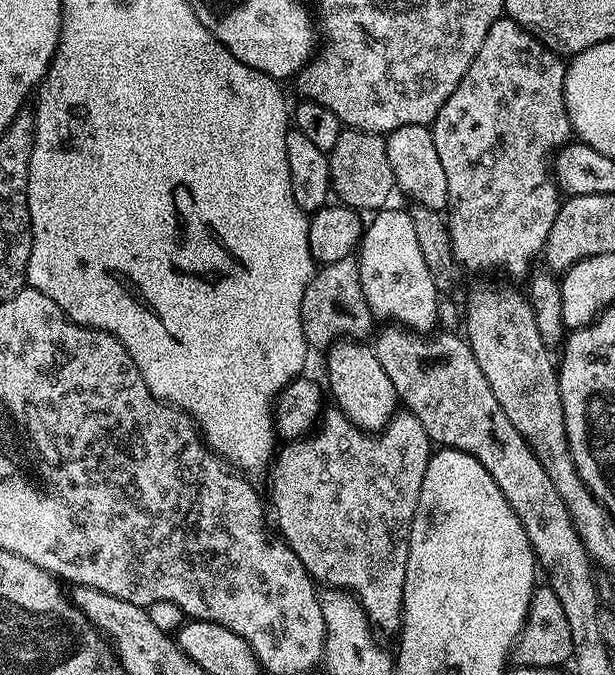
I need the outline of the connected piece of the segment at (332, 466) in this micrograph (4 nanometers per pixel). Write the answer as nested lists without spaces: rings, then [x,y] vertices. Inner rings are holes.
[[[329,408],[329,412],[327,409],[319,417],[315,431],[285,443],[275,453],[267,473],[266,500],[270,505],[270,516],[276,519],[276,528],[281,532],[277,533],[302,562],[313,581],[325,580],[328,583],[325,585],[333,589],[351,592],[364,607],[368,623],[377,633],[396,634],[400,631],[404,614],[404,583],[412,519],[420,501],[426,466],[434,456],[434,445],[426,430],[422,430],[422,422],[407,410],[397,411],[384,429],[373,434],[354,426],[339,408]]]

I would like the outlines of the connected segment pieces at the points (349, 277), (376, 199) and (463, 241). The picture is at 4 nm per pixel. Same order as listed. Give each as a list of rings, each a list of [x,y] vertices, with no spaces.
[[[355,259],[339,260],[313,271],[306,286],[306,294],[302,294],[302,334],[309,349],[327,350],[337,340],[345,338],[367,341],[374,332],[372,324],[374,325],[374,317],[366,302],[366,294],[362,294],[360,265]]]
[[[345,127],[338,134],[338,142],[334,142],[334,150],[328,153],[330,178],[332,179],[332,192],[335,199],[345,208],[363,210],[368,214],[375,214],[381,208],[389,207],[392,192],[397,191],[394,170],[390,168],[390,158],[386,154],[386,139],[379,132],[363,132],[357,128]]]
[[[507,18],[495,20],[486,34],[486,42],[482,42],[474,62],[470,62],[470,70],[466,70],[466,74],[454,90],[454,94],[450,94],[450,98],[446,98],[442,110],[438,110],[435,120],[432,121],[430,125],[432,137],[434,146],[438,149],[438,158],[442,158],[442,170],[446,174],[446,186],[448,187],[448,203],[450,213],[452,212],[452,216],[447,217],[450,242],[456,263],[461,269],[469,268],[472,272],[484,272],[487,268],[505,268],[510,275],[520,276],[524,271],[526,271],[525,273],[529,271],[528,263],[531,262],[532,255],[535,252],[536,255],[543,253],[544,243],[546,238],[550,238],[550,230],[554,226],[554,220],[558,218],[562,203],[562,193],[554,179],[554,164],[550,157],[557,150],[565,147],[574,136],[564,101],[565,71],[565,61],[555,52],[551,52],[548,46],[532,35],[528,29],[516,23],[515,20]]]

